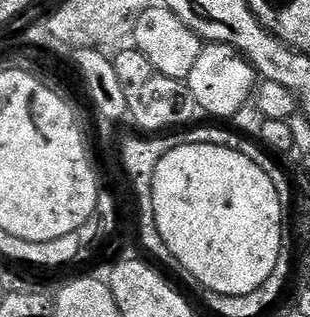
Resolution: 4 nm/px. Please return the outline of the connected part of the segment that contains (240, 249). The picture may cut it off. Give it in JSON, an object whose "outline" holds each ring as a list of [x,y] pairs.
{"outline":[[[185,144],[181,148],[173,148],[173,152],[168,152],[166,156],[161,156],[161,164],[157,164],[157,172],[153,176],[150,194],[153,196],[153,224],[157,228],[161,240],[165,240],[169,252],[173,252],[173,256],[177,256],[177,260],[181,260],[181,264],[185,264],[185,268],[189,272],[193,272],[193,276],[203,285],[204,290],[221,292],[223,295],[228,294],[229,296],[245,296],[249,292],[261,288],[261,284],[265,284],[265,280],[269,280],[269,276],[273,276],[273,272],[277,268],[277,260],[285,250],[285,246],[283,246],[285,207],[277,196],[277,188],[273,188],[273,180],[269,180],[269,176],[261,168],[257,168],[257,164],[253,164],[253,160],[241,156],[241,152],[233,152],[233,148],[221,148],[213,144]]]}

